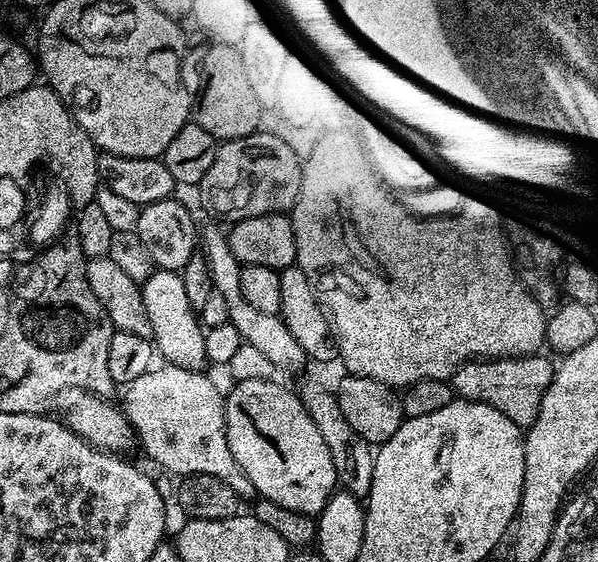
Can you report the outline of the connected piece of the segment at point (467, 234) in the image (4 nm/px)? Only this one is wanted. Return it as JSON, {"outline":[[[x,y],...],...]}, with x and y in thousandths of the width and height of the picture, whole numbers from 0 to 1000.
{"outline":[[[560,224],[555,231],[540,231],[533,240],[530,256],[523,256],[523,270],[517,270],[517,278],[507,288],[507,319],[503,320],[503,342],[497,349],[492,367],[483,375],[483,386],[487,390],[487,404],[490,406],[490,420],[493,422],[493,463],[498,473],[510,484],[513,496],[520,500],[520,507],[527,512],[527,521],[533,525],[535,532],[543,539],[543,550],[554,568],[557,582],[559,600],[564,603],[564,630],[570,639],[574,637],[575,660],[580,665],[595,665],[605,673],[622,673],[630,676],[637,683],[652,687],[656,690],[679,690],[689,687],[694,680],[704,676],[717,676],[719,673],[737,673],[742,676],[753,674],[759,665],[761,657],[771,649],[773,644],[784,644],[789,641],[819,641],[824,637],[871,637],[878,630],[896,628],[910,614],[915,598],[915,566],[911,564],[910,546],[903,544],[896,525],[888,523],[878,511],[868,504],[868,495],[861,489],[861,480],[855,475],[855,459],[848,454],[849,432],[844,429],[844,409],[839,402],[834,404],[834,381],[813,359],[808,352],[788,352],[783,351],[769,367],[766,379],[751,381],[746,384],[702,384],[696,375],[682,370],[656,340],[647,336],[647,329],[635,320],[630,313],[630,306],[624,299],[624,292],[617,285],[617,270],[610,263],[607,254],[607,240],[600,237],[599,230],[589,228],[587,231],[580,224]]]}

